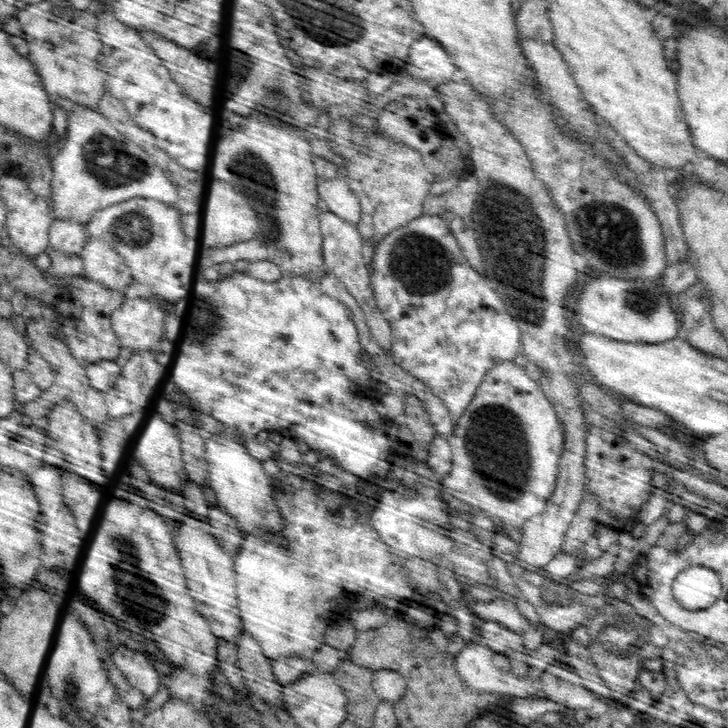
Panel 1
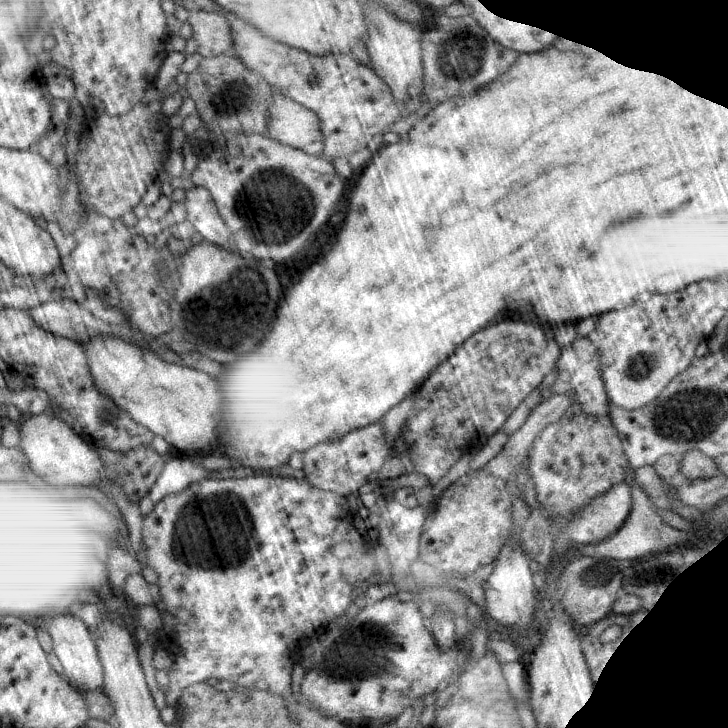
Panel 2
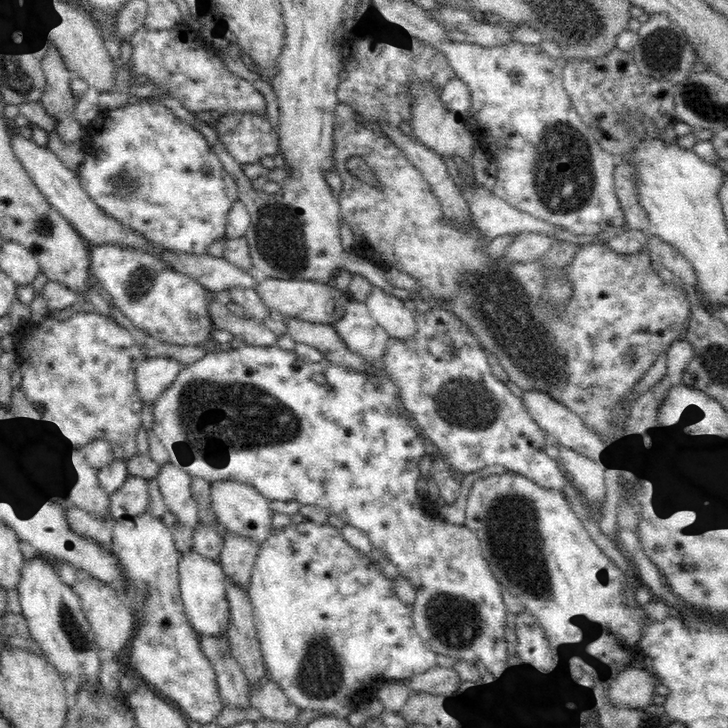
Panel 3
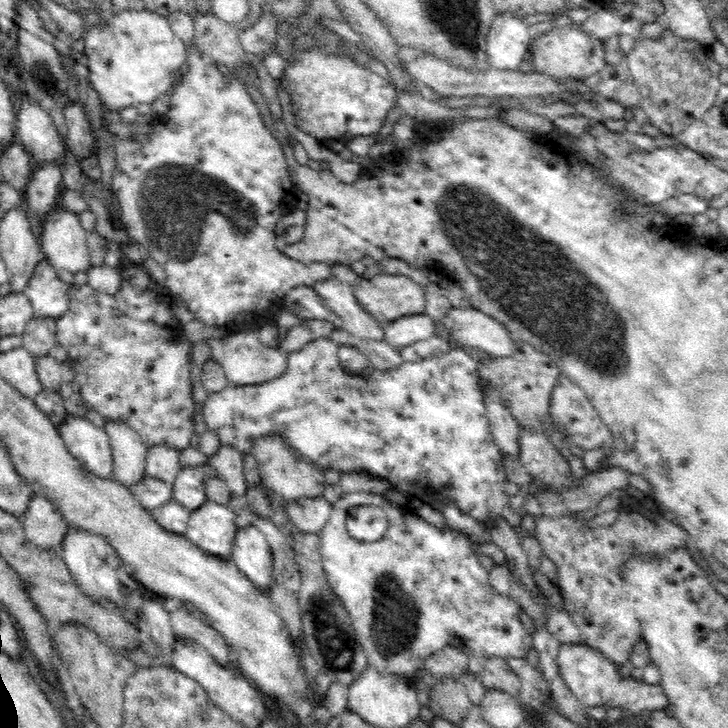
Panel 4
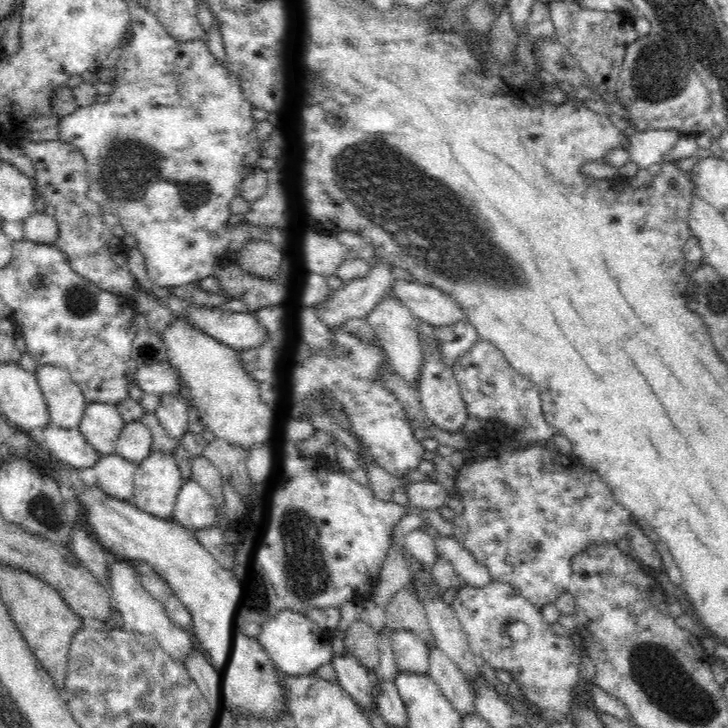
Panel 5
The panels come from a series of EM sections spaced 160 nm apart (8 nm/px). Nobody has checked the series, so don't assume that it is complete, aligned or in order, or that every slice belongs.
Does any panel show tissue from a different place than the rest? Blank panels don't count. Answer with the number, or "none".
2

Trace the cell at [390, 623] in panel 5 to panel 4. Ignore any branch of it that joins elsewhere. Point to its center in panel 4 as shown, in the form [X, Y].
[495, 673]

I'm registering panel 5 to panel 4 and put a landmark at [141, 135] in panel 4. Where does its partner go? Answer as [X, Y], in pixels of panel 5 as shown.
[86, 95]

